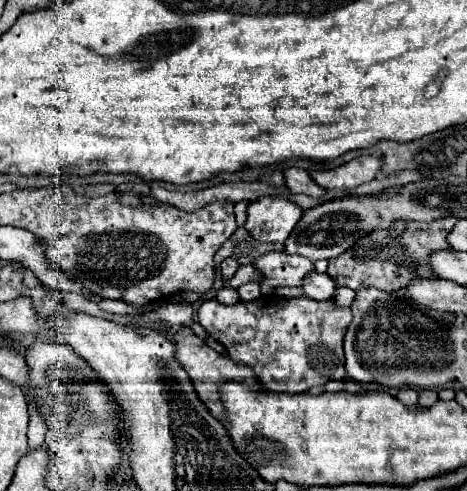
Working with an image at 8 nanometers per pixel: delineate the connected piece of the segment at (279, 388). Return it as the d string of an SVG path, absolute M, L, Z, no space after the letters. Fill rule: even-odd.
M302 296L302 298L278 300L272 308L266 308L266 310L274 310L272 314L266 316L264 314L266 300L268 298L254 300L254 302L238 302L234 306L222 306L214 298L204 300L198 310L200 324L206 328L206 332L212 338L216 338L226 348L228 356L236 364L244 364L244 366L252 368L256 374L256 380L260 380L264 384L264 388L270 392L296 394L296 392L306 392L306 390L324 386L328 380L344 380L346 370L344 370L342 344L344 344L344 334L352 322L352 310L336 306L334 298L316 302L316 300Z

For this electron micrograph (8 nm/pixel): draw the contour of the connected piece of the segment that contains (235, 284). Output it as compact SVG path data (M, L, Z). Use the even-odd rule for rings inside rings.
M252 264L240 266L236 270L236 274L230 280L226 280L224 286L228 286L228 288L240 288L246 282L258 282L258 272L254 272L254 266Z

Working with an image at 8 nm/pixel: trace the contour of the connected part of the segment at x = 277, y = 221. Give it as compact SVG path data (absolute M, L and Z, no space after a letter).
M262 196L248 206L246 230L258 242L276 244L286 242L296 222L302 216L302 208L286 198Z

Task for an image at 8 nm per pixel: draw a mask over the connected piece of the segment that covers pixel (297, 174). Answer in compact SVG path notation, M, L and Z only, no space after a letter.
M288 168L284 172L286 176L286 186L290 188L292 194L306 194L306 196L312 196L312 198L324 198L326 196L326 190L322 186L318 186L310 174L302 168Z

